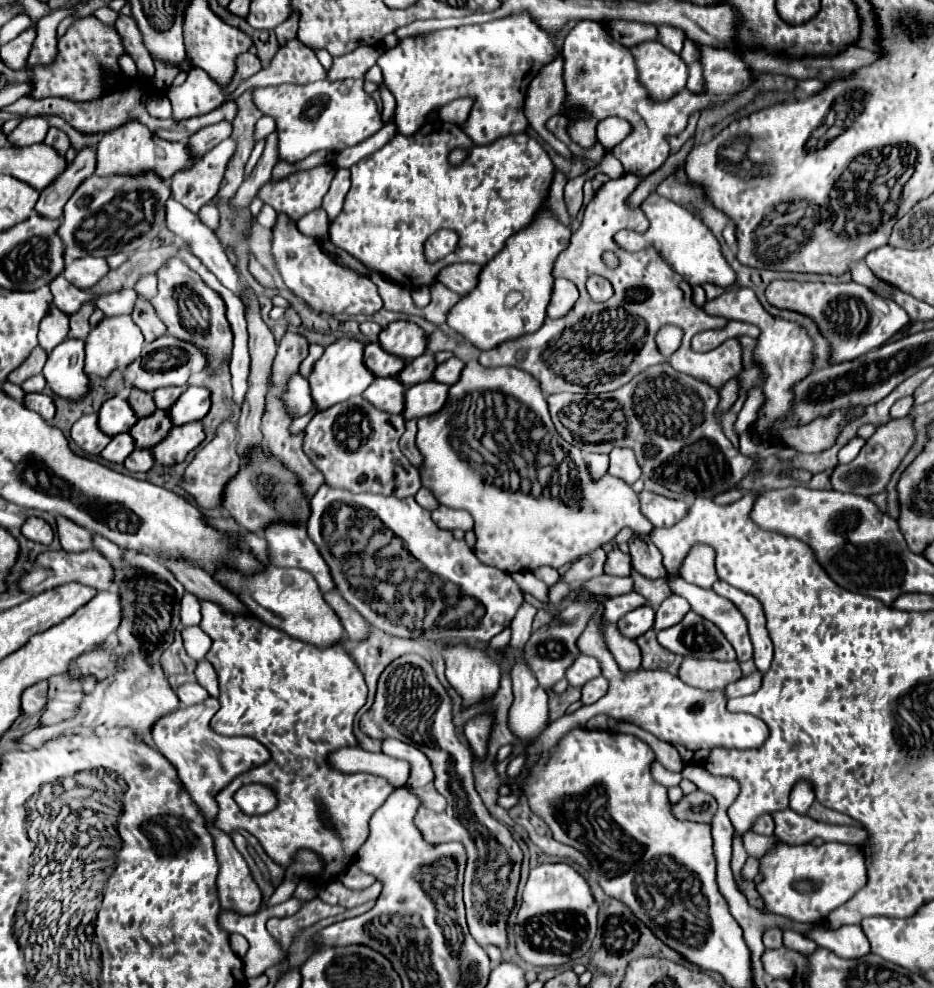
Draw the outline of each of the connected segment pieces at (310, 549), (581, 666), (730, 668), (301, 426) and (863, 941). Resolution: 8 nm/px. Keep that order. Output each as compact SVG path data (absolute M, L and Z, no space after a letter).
M273 521L265 527L263 533L269 543L269 563L277 567L299 567L313 573L323 593L335 589L329 567L313 541L309 541L307 529L303 525Z
M579 655L575 659L575 663L567 669L565 673L565 679L569 681L569 685L573 687L583 687L589 679L595 679L601 675L601 667L599 667L599 661L593 659L593 657L585 657L585 655Z
M685 657L679 667L679 679L683 683L705 691L725 689L729 683L737 681L739 677L741 677L741 667L737 661Z
M313 407L313 411L310 411L307 415L296 418L293 420L292 424L290 425L290 432L292 434L298 434L298 432L303 432L308 425L309 421L312 419L313 415L315 415L315 407Z
M843 925L841 929L825 929L817 933L807 933L807 937L813 937L817 945L827 947L835 955L843 959L857 959L869 953L869 941L861 929L861 925Z

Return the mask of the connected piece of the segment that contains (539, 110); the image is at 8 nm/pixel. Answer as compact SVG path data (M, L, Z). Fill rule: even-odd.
M561 53L555 57L553 63L541 69L541 73L531 81L527 99L525 99L525 115L529 117L531 127L551 145L557 153L566 159L571 159L572 154L568 147L545 129L545 121L551 115L565 113L565 85L563 85L563 65Z

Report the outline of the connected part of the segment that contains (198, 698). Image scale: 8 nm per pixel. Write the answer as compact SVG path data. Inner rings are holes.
M185 683L177 689L177 697L181 705L199 705L201 701L205 701L207 695L209 693L199 683Z

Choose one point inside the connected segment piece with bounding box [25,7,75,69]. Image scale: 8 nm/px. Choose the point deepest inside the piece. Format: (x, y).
(44, 50)

